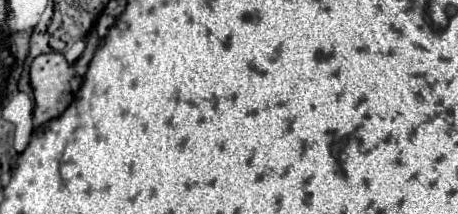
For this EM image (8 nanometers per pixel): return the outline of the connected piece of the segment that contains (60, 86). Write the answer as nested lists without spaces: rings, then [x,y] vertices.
[[[48,53],[48,55],[36,57],[30,67],[30,83],[34,87],[34,97],[36,97],[34,127],[40,127],[46,121],[58,117],[70,105],[70,101],[76,97],[76,91],[80,87],[80,79],[74,75],[72,65],[60,53]]]

